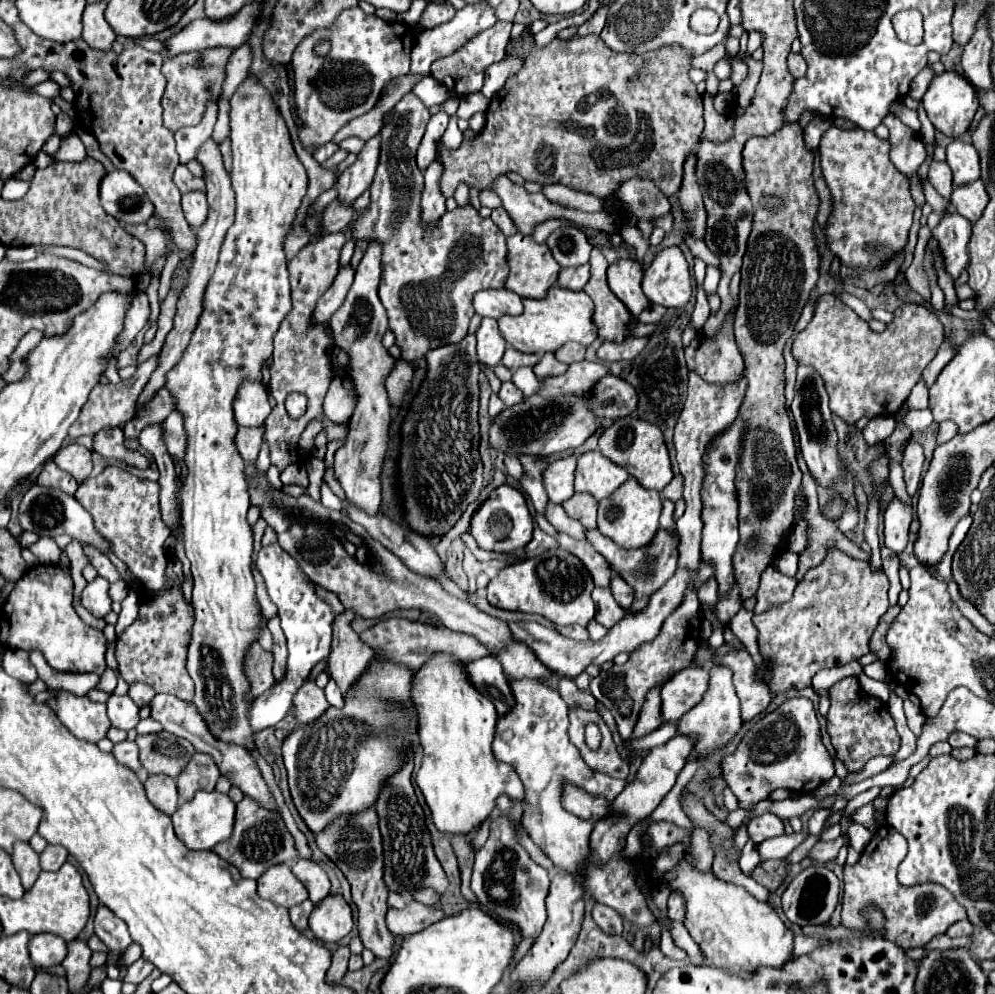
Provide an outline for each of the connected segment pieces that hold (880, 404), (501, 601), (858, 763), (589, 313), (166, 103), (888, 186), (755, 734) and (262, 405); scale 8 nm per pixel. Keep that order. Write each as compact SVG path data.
M821 295L811 323L793 343L793 357L821 375L831 399L831 411L845 423L855 425L861 417L895 415L943 339L943 325L927 307L905 303L895 311L893 323L883 333L875 333L841 299Z
M555 549L555 553L547 551L501 569L487 585L487 601L499 609L541 615L555 625L579 623L585 627L595 617L595 603L591 599L593 589L595 583L585 565L569 551Z
M845 677L829 691L831 709L827 715L827 731L831 735L831 743L837 751L839 761L843 761L843 765L851 773L863 769L863 765L875 755L895 755L899 751L901 739L885 701L867 695L857 683L857 677Z
M551 287L545 299L525 299L523 301L525 311L523 315L511 317L505 315L499 319L499 331L503 339L521 353L547 353L557 351L563 343L569 343L567 339L589 339L589 341L577 341L581 345L591 345L597 335L597 325L593 323L593 301L587 293L575 293L561 287Z
M219 47L219 49L205 49L205 51L195 51L195 53L177 55L173 59L165 59L161 71L167 79L167 87L161 99L161 107L163 107L163 125L169 131L177 133L181 127L199 125L205 115L205 107L211 101L213 103L219 101L221 87L225 81L225 65L231 53L233 49Z
M833 125L825 131L819 143L819 153L821 153L821 169L833 195L833 213L829 219L829 227L825 231L829 239L829 249L845 265L861 269L879 269L907 243L915 213L915 201L911 199L909 181L889 161L889 143L877 139L873 131L839 129Z
M803 697L789 699L777 711L759 719L739 741L733 755L721 759L721 775L735 793L739 809L753 811L759 801L769 799L775 789L811 795L819 785L835 775L833 761L819 733L813 703Z
M245 379L245 383L241 383L241 387L239 387L239 391L235 395L235 403L233 403L237 425L241 425L241 427L263 425L263 421L271 413L271 405L269 405L267 397L269 397L269 393L261 379L259 381Z

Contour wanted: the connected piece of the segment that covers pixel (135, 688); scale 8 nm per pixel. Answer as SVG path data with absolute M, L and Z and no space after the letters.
M133 683L133 685L129 687L129 697L131 697L139 707L149 705L149 701L153 699L153 695L155 695L155 691L153 691L153 687L149 687L147 683Z

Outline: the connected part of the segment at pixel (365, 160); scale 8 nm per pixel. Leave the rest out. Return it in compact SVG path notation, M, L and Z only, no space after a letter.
M381 135L365 141L365 147L357 155L357 161L339 177L337 189L339 199L345 203L353 203L373 181L377 163L379 163L379 149L381 149Z

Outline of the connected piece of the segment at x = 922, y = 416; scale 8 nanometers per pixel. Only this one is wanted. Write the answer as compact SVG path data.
M929 408L911 410L899 421L901 425L911 429L912 432L928 427L933 422L933 415Z

